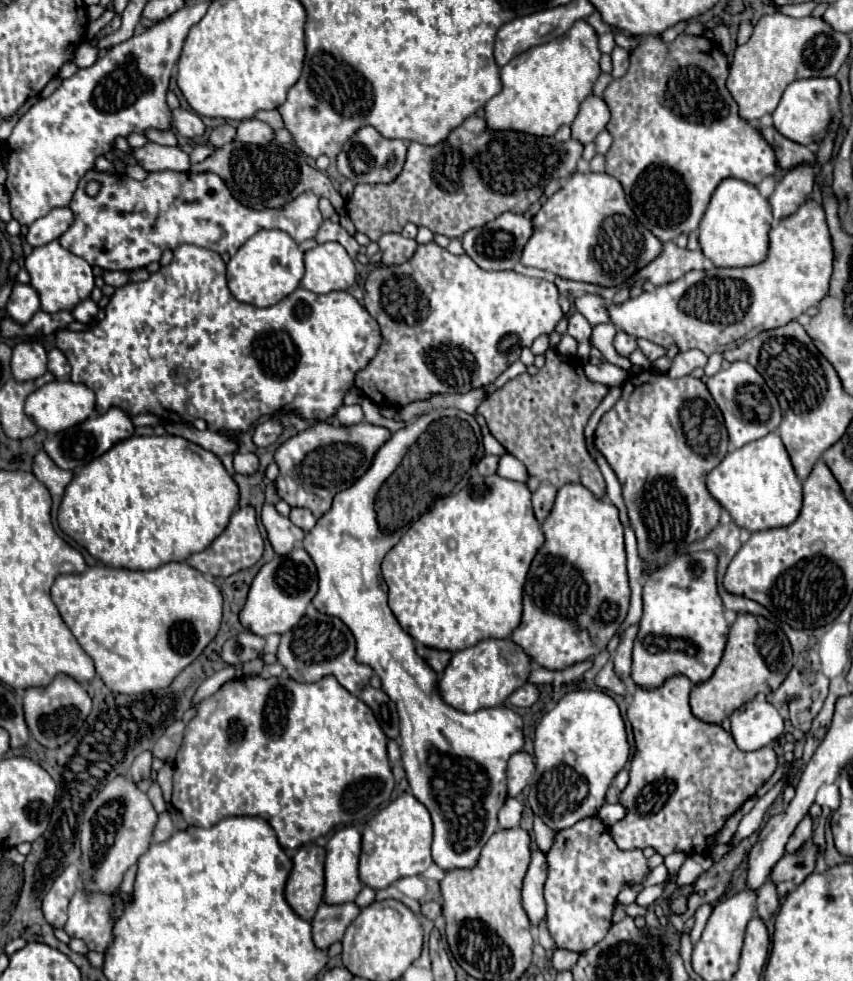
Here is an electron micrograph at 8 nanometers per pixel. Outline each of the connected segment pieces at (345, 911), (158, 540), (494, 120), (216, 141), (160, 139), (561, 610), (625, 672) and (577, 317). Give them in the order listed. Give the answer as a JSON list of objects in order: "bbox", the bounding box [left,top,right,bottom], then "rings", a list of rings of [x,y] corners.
[{"bbox":[312,902,360,948],"rings":[[[322,902],[314,920],[312,920],[312,932],[314,942],[318,948],[328,948],[330,944],[342,940],[348,924],[360,914],[360,908],[356,902],[346,904],[326,904]]]},{"bbox":[58,434,238,570],"rings":[[[172,434],[132,436],[112,446],[74,476],[68,494],[62,498],[58,524],[106,566],[154,570],[168,562],[184,562],[188,556],[210,546],[210,542],[228,526],[228,520],[238,506],[238,498],[238,484],[216,454]]]},{"bbox":[484,20,602,136],"rings":[[[578,20],[564,36],[518,54],[506,66],[500,68],[502,92],[496,94],[484,106],[488,126],[492,130],[518,130],[534,136],[554,136],[562,124],[572,124],[572,120],[578,114],[580,102],[588,94],[592,94],[594,80],[600,76],[600,66],[598,66],[600,56],[602,52],[598,50],[598,34],[586,20]]]},{"bbox":[210,124,236,146],"rings":[[[222,124],[218,128],[212,130],[212,136],[210,136],[210,142],[214,146],[224,146],[228,142],[232,142],[236,138],[236,128],[230,126],[230,124]]]},{"bbox":[144,130,178,146],"rings":[[[146,130],[144,136],[156,144],[162,144],[162,146],[178,146],[176,134],[172,130]]]},{"bbox":[512,484,630,670],"rings":[[[566,484],[558,490],[554,508],[542,522],[546,542],[532,560],[524,586],[524,614],[512,640],[520,644],[542,668],[564,670],[600,654],[622,626],[630,606],[630,584],[626,570],[624,526],[618,508],[604,498],[594,498],[582,484]]]},{"bbox":[614,626,638,680],"rings":[[[628,626],[624,630],[624,634],[620,636],[620,644],[614,652],[614,670],[616,674],[624,680],[630,676],[630,666],[632,666],[632,644],[636,638],[638,626]]]},{"bbox":[568,312,592,362],"rings":[[[576,312],[576,314],[570,318],[568,334],[578,340],[578,356],[580,356],[584,362],[588,360],[588,354],[590,354],[590,332],[592,332],[590,322],[588,322],[580,312]]]}]

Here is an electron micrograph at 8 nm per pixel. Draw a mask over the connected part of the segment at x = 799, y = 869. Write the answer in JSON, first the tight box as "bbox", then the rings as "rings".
{"bbox":[770,842,820,896],"rings":[[[806,842],[800,850],[796,850],[792,854],[784,854],[780,858],[780,862],[774,866],[774,870],[770,874],[770,878],[778,886],[780,896],[784,896],[796,888],[796,876],[798,876],[798,884],[800,884],[806,880],[806,876],[810,876],[814,872],[818,852],[820,850],[814,842]]]}

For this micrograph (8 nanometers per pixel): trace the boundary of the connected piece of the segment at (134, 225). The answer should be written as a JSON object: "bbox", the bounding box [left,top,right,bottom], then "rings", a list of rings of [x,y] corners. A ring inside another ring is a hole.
{"bbox":[58,170,322,272],"rings":[[[90,170],[80,180],[70,210],[74,222],[58,242],[72,254],[84,258],[90,266],[96,262],[102,270],[128,272],[158,262],[164,250],[174,250],[180,244],[194,244],[218,254],[228,252],[232,256],[262,228],[284,230],[296,242],[304,242],[314,238],[322,224],[318,196],[312,192],[300,194],[284,208],[258,212],[234,200],[222,178],[212,172],[152,172],[146,180],[138,182],[126,174],[102,174]],[[90,180],[100,182],[96,196],[86,194],[86,182]]]}

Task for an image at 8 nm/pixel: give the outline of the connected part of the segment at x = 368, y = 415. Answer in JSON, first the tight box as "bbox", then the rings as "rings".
{"bbox":[360,397,405,433],"rings":[[[367,397],[363,398],[360,405],[363,409],[366,421],[371,424],[386,427],[392,433],[405,426],[404,422],[396,422],[393,419],[387,419],[381,416],[379,413],[379,406]]]}

